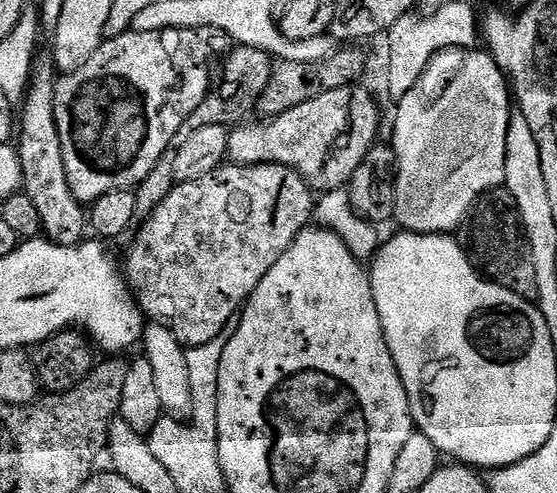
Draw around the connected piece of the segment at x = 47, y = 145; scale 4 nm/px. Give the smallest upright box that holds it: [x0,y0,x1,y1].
[16,54,88,248]

